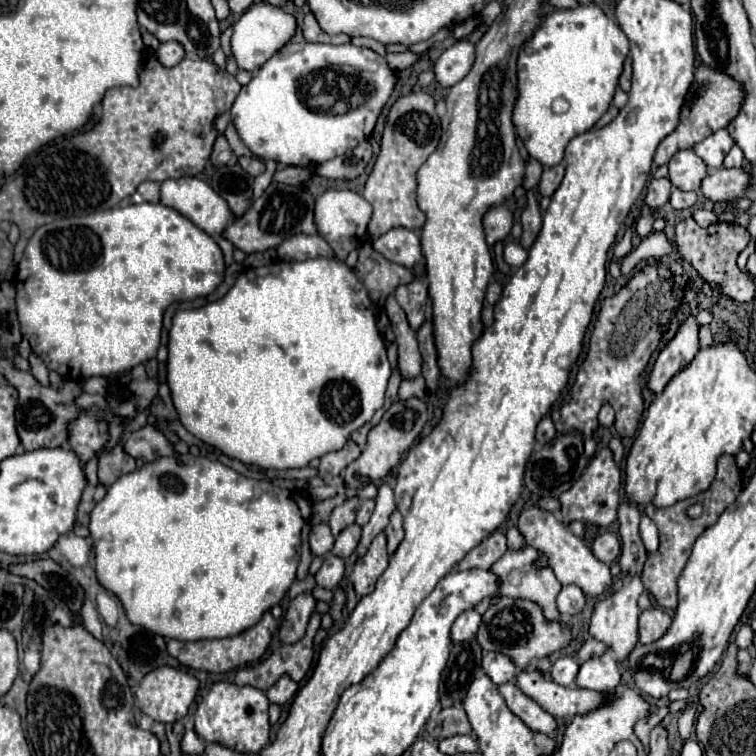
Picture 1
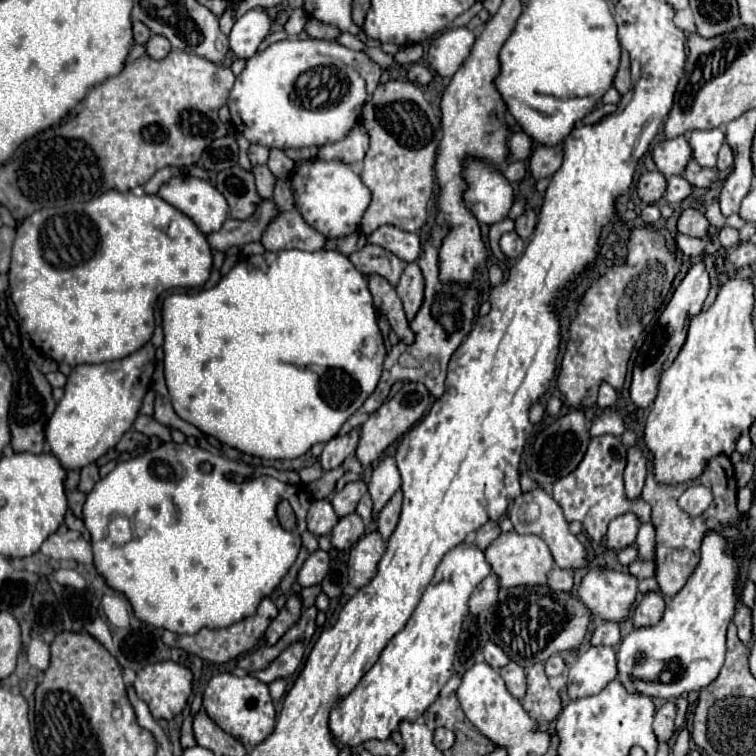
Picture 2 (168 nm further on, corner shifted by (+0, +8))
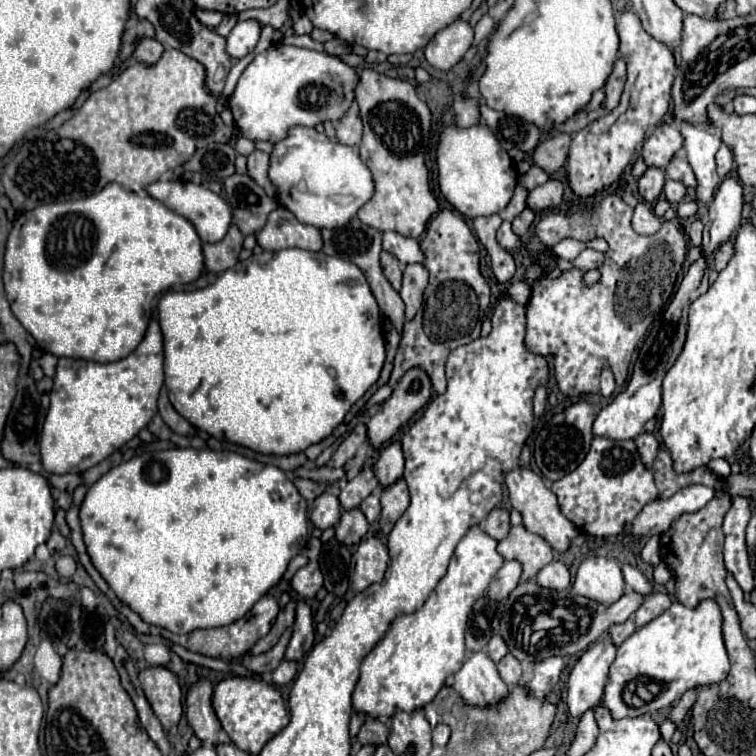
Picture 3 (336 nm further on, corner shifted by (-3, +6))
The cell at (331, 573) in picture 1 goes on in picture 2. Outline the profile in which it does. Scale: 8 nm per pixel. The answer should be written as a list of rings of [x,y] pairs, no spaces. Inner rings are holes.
[[[315,550],[301,566],[299,574],[297,574],[297,582],[307,588],[307,586],[315,586],[319,584],[325,574],[329,570],[329,554],[323,550]]]

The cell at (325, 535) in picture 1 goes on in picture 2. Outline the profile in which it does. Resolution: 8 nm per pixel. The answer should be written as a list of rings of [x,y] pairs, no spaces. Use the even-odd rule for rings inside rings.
[[[313,500],[311,508],[307,512],[307,528],[315,536],[329,534],[333,526],[337,524],[339,516],[335,516],[335,510],[329,500]]]

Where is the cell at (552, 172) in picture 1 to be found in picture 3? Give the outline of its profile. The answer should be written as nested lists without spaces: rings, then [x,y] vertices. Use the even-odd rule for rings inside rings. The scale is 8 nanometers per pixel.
[[[558,132],[554,136],[548,136],[548,140],[540,142],[534,148],[532,160],[546,174],[552,174],[552,172],[556,172],[564,164],[566,156],[568,156],[568,148],[570,148],[570,134]]]

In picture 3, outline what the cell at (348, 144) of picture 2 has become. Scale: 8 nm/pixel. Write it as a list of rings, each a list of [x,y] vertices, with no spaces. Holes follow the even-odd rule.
[[[354,102],[350,110],[344,114],[344,118],[336,124],[336,138],[338,142],[358,148],[362,142],[362,120],[358,116],[358,104]]]

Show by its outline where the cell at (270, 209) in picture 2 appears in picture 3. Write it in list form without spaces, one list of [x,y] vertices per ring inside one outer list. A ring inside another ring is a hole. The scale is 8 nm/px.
[[[230,226],[228,234],[216,242],[216,244],[204,244],[204,258],[206,258],[206,268],[208,272],[224,272],[230,266],[234,266],[238,262],[238,254],[240,254],[240,230],[236,226]]]

